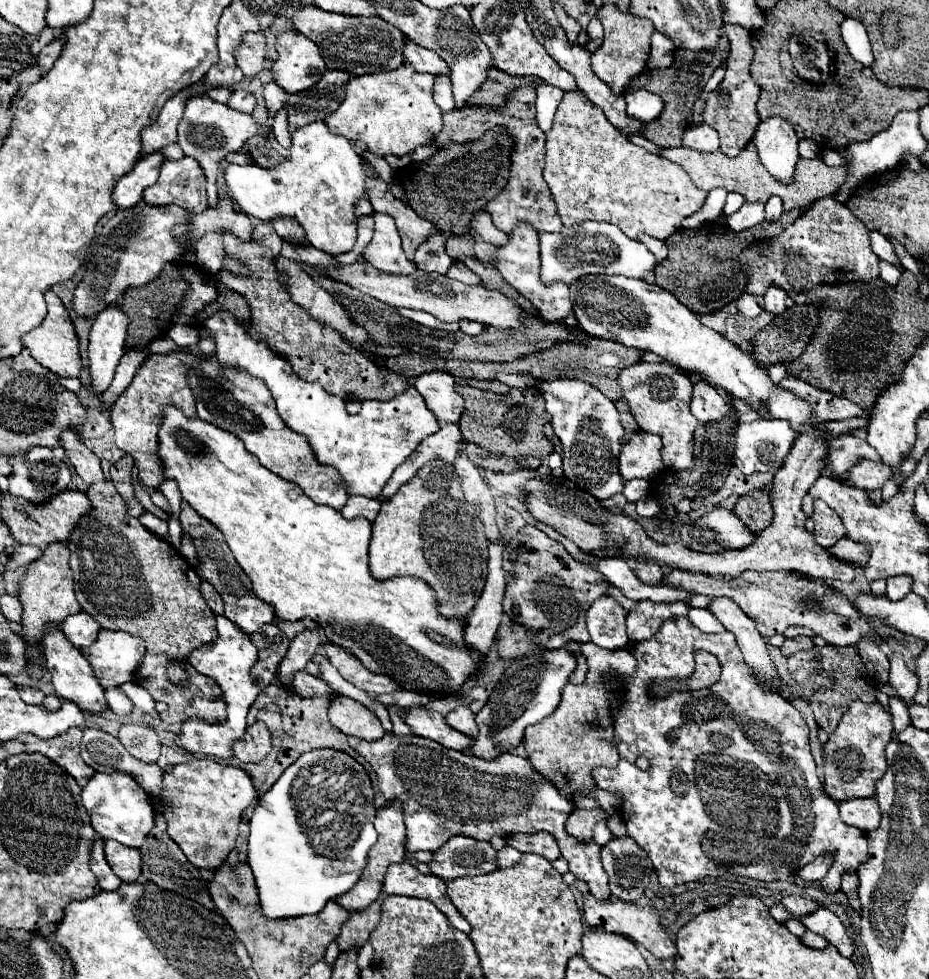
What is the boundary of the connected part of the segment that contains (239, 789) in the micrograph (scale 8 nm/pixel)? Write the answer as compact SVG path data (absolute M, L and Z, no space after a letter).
M197 757L173 765L163 775L161 791L161 811L165 811L167 833L195 867L215 869L231 853L241 815L255 797L257 789L253 777L239 767Z

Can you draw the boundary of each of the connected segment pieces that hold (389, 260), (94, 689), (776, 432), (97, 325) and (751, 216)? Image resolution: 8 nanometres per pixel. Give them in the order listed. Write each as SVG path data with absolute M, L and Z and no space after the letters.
M373 213L375 235L363 251L363 259L383 273L413 273L415 265L405 257L395 221L389 215Z
M49 623L45 627L43 655L45 655L45 663L47 663L47 669L53 677L53 685L55 685L55 691L59 697L73 701L81 711L87 711L87 713L99 713L99 711L107 709L107 701L103 695L105 689L95 679L91 665L85 661L85 657L81 655L81 651L77 647L71 647L71 641L63 635L61 627L55 623Z
M757 419L753 423L739 425L735 431L735 461L745 475L751 475L757 471L775 473L783 465L785 455L789 453L795 437L797 437L797 433L789 427L789 423L779 421L779 419L775 419L775 421Z
M119 303L105 307L95 319L89 335L89 369L91 369L91 387L97 393L103 393L111 381L115 367L125 353L125 331L129 319L119 311Z
M745 201L739 211L735 211L729 217L723 217L723 221L733 229L733 231L745 231L765 219L765 205L761 203L751 203Z

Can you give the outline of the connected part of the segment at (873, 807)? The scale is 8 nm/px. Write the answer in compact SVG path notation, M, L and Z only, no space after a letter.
M875 797L843 801L843 803L839 803L839 813L847 825L859 827L863 833L877 829L879 821L881 821L881 811L879 811Z

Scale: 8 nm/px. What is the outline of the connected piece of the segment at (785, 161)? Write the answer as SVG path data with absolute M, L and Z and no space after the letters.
M769 117L765 121L759 123L755 135L753 135L753 143L759 151L759 159L765 163L765 169L781 183L791 183L793 175L795 175L795 165L799 161L799 153L797 153L797 135L793 131L793 127L781 119L781 117Z

